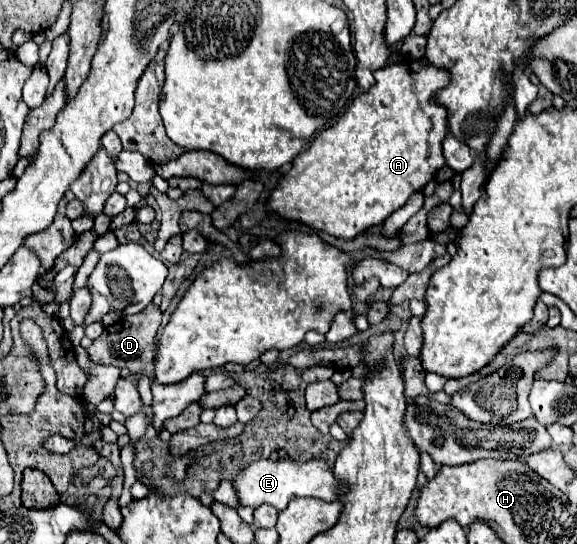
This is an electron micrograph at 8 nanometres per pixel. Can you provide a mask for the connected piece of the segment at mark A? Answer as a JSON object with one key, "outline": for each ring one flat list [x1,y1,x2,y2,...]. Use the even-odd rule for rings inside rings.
{"outline":[[419,58,379,68,373,76,375,84,353,100,337,124,323,130,311,146,293,160,293,168,279,180,279,186,269,198,269,210,323,230,335,238,351,240,365,228,381,224,391,212,401,208,413,192,423,190,423,186,445,166,441,142,449,132,447,108,437,104,433,96,451,82,449,72]]}

